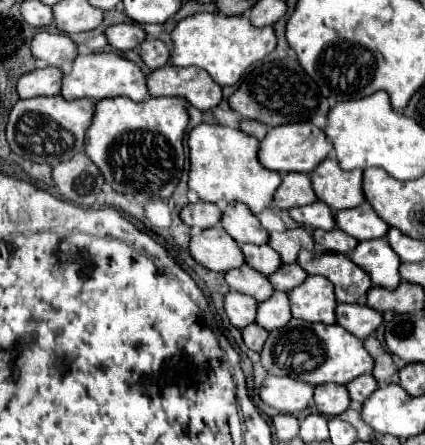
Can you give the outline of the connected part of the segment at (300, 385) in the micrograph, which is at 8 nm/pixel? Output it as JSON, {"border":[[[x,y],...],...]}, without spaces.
{"border":[[[268,376],[260,388],[260,398],[264,400],[264,404],[284,414],[304,410],[312,402],[312,394],[314,388],[308,386],[308,382],[280,376]]]}

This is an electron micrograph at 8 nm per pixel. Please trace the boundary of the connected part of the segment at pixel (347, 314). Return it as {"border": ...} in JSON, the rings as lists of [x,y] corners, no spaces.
{"border":[[[338,304],[336,316],[338,316],[340,326],[344,326],[348,332],[352,332],[354,336],[362,340],[374,334],[376,328],[384,322],[380,312],[362,304]]]}

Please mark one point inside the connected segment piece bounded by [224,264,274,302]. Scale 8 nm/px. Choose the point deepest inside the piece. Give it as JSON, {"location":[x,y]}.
{"location":[244,279]}

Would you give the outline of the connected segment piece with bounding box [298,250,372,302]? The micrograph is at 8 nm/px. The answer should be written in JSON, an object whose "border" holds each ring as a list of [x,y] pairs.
{"border":[[[300,250],[298,264],[308,274],[326,276],[334,284],[338,302],[358,302],[358,298],[366,294],[372,286],[372,280],[368,278],[368,274],[360,270],[360,266],[356,266],[344,254],[324,252],[320,256],[314,256],[308,250]]]}

